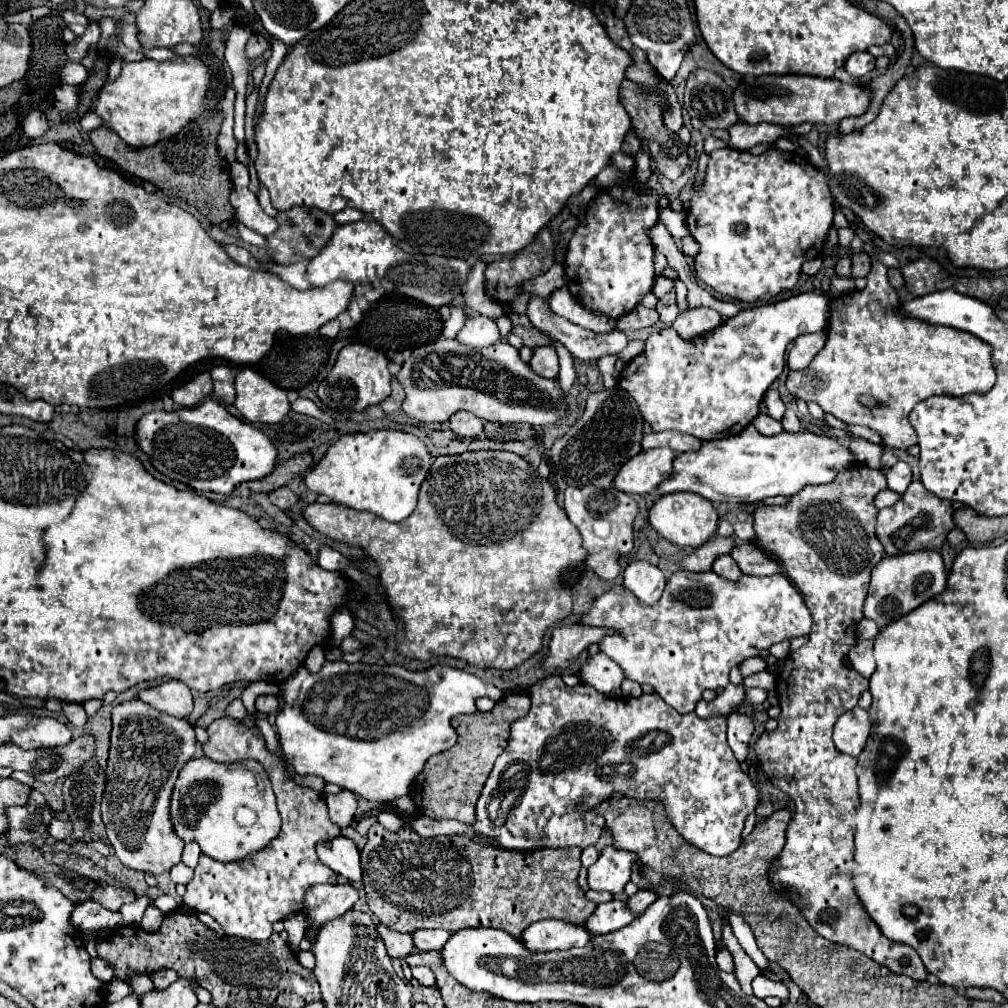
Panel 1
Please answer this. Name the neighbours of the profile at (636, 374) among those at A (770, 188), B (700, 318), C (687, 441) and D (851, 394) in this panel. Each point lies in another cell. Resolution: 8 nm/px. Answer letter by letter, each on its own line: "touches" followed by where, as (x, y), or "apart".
A: touches (756, 304)
B: touches (696, 336)
C: touches (681, 432)
D: touches (828, 314)

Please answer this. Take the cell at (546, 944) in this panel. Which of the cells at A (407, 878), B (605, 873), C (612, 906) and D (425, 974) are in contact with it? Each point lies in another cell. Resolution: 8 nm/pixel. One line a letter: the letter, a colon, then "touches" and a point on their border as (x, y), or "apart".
A: touches (551, 918)
B: apart
C: touches (588, 929)
D: apart

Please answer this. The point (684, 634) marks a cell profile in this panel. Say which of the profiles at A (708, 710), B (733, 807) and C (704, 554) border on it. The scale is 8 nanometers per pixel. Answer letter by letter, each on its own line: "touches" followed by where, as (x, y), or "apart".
A: touches (697, 703)
B: touches (672, 706)
C: touches (693, 572)

